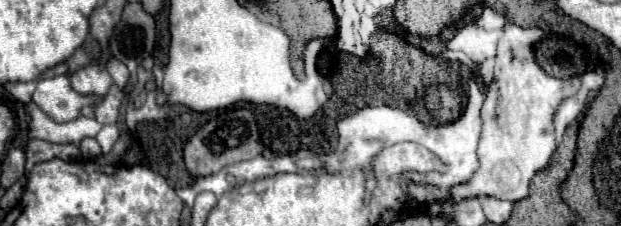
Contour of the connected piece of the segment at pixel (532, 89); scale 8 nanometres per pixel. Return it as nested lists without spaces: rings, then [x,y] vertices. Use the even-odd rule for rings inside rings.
[[[506,24],[504,36],[498,42],[496,78],[490,86],[486,108],[494,106],[494,116],[484,122],[484,134],[480,138],[478,158],[480,168],[468,184],[454,186],[450,190],[454,200],[470,196],[494,196],[500,200],[518,202],[528,196],[528,184],[532,176],[544,170],[556,150],[554,140],[554,114],[562,100],[574,96],[580,88],[580,78],[568,80],[546,74],[534,58],[532,44],[546,34],[540,28],[520,28]]]

